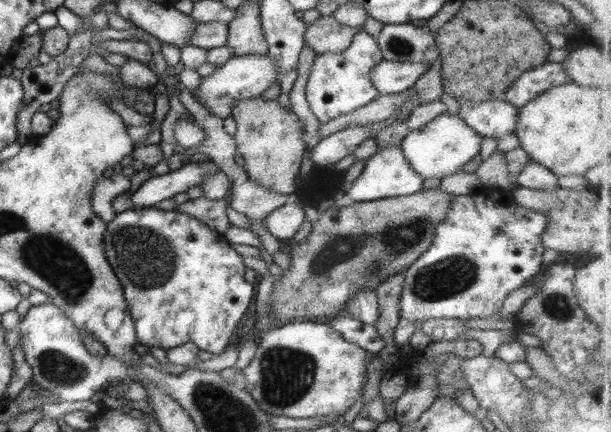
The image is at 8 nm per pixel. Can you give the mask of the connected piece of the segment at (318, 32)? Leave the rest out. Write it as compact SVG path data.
M320 16L314 23L307 24L305 41L316 54L343 53L350 47L355 33L332 16Z

